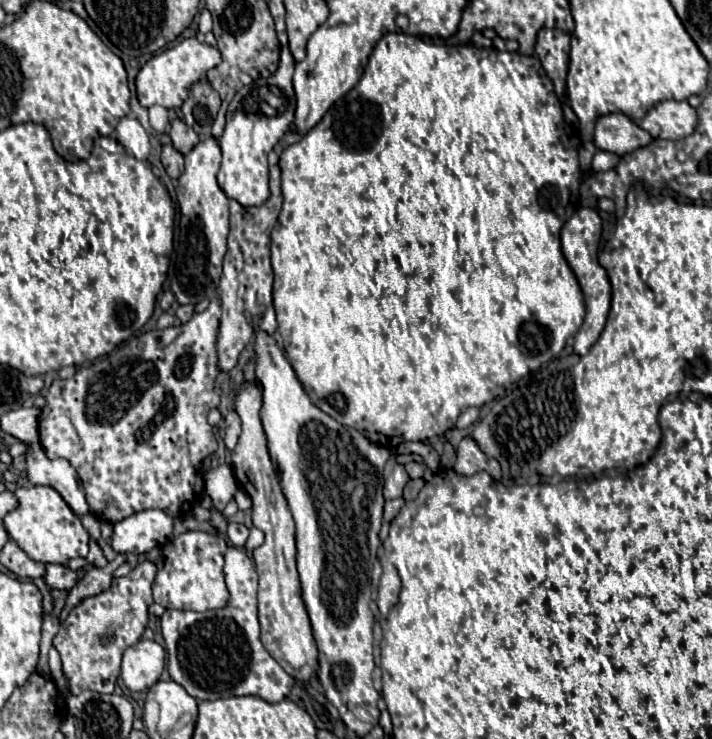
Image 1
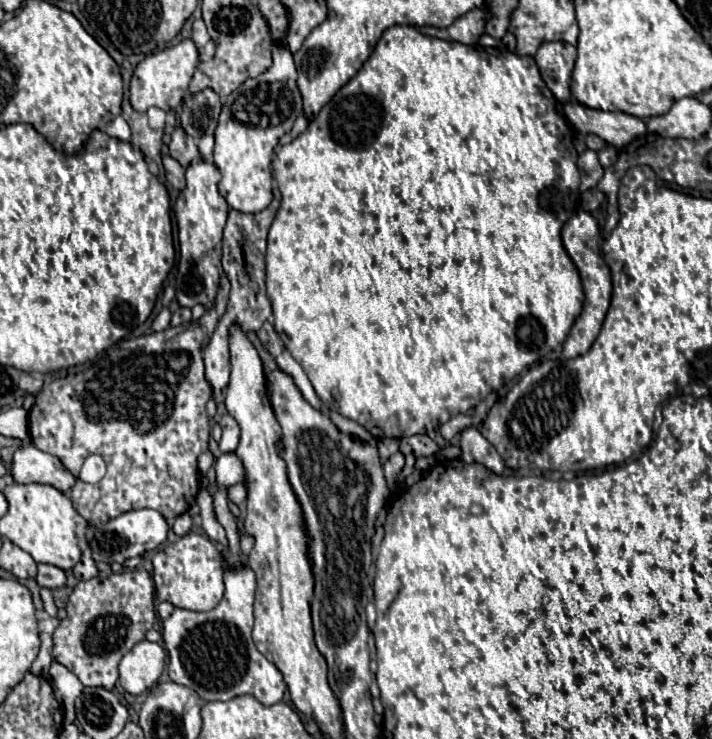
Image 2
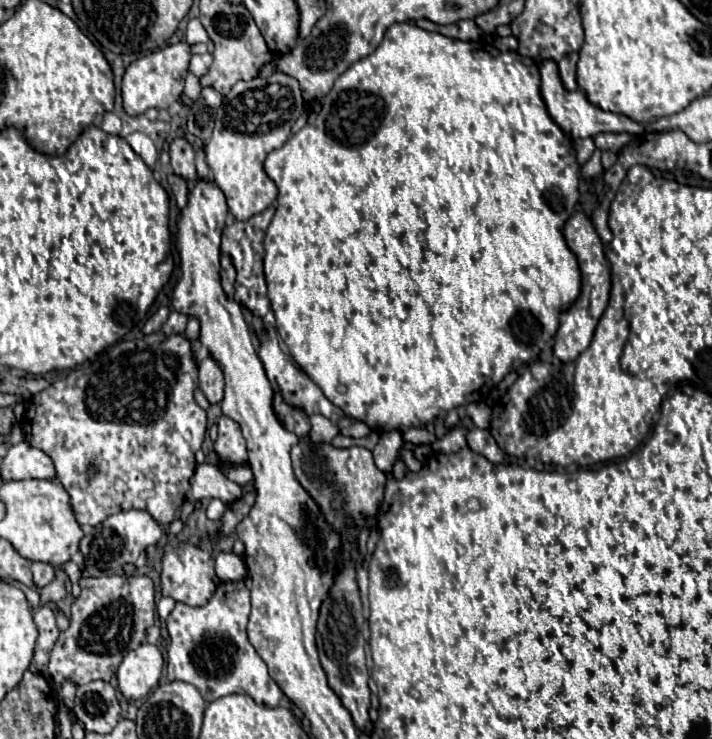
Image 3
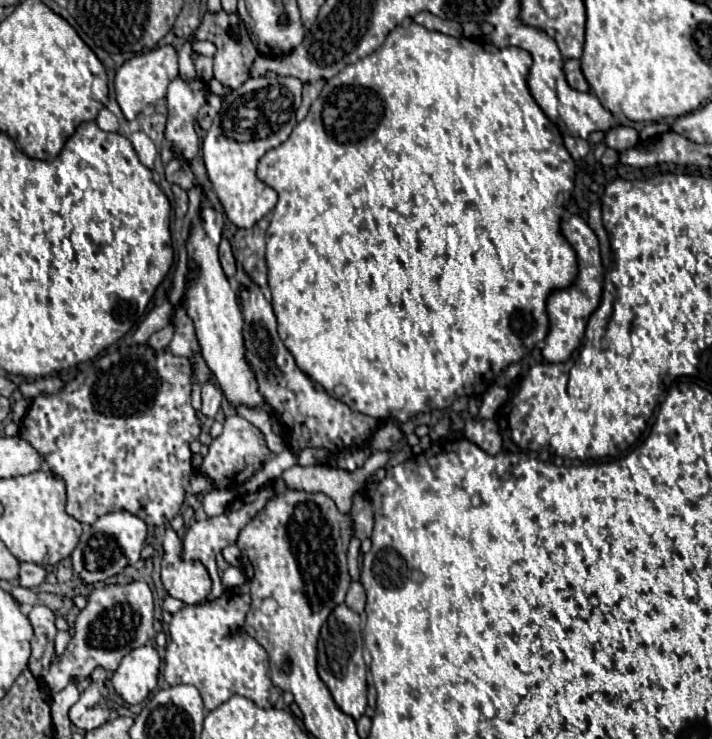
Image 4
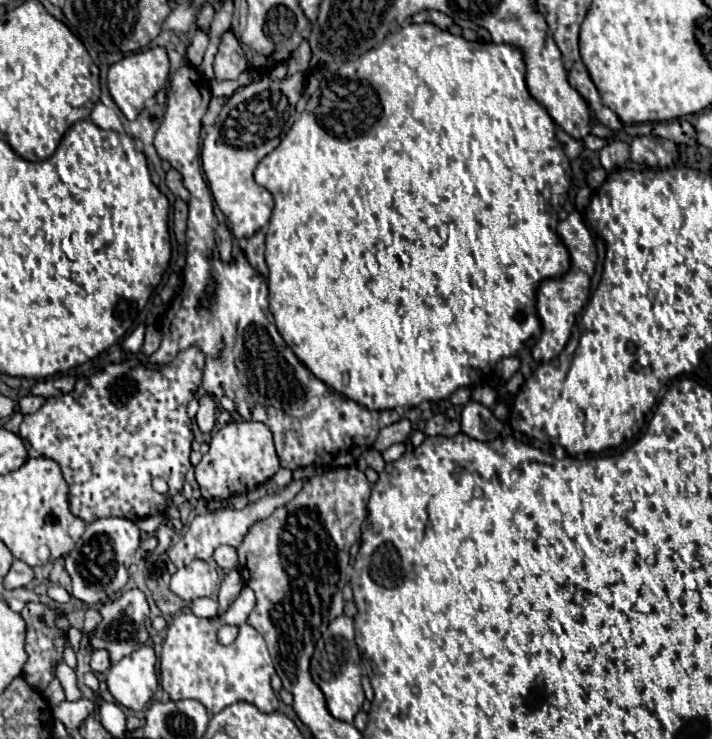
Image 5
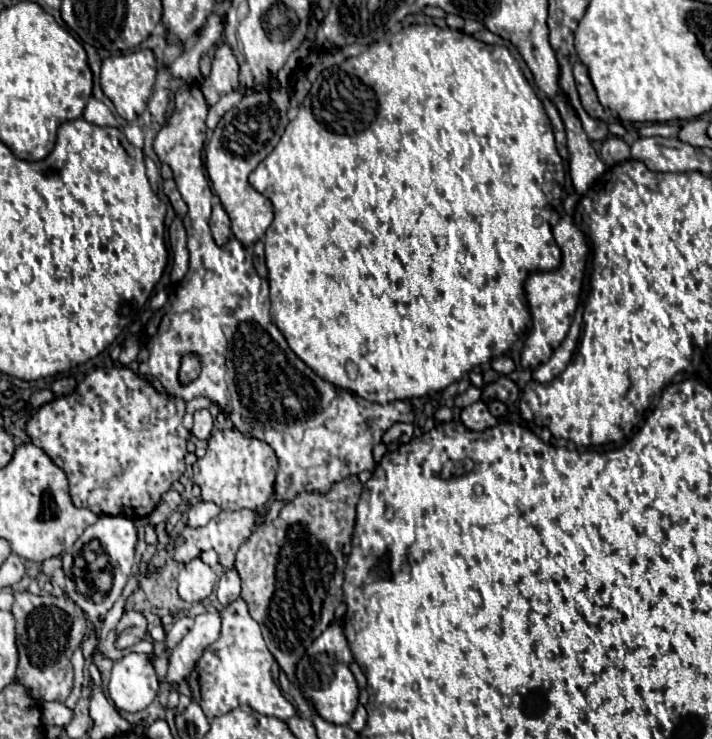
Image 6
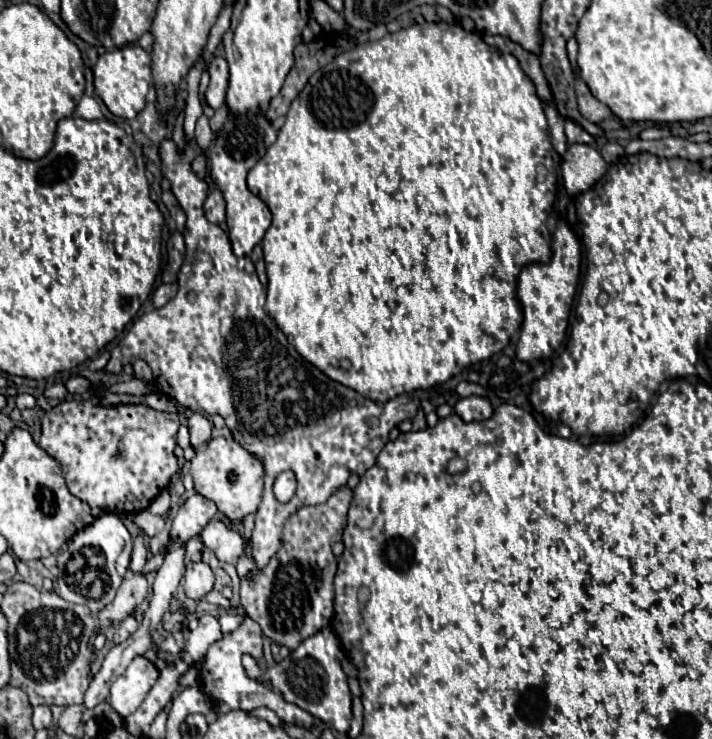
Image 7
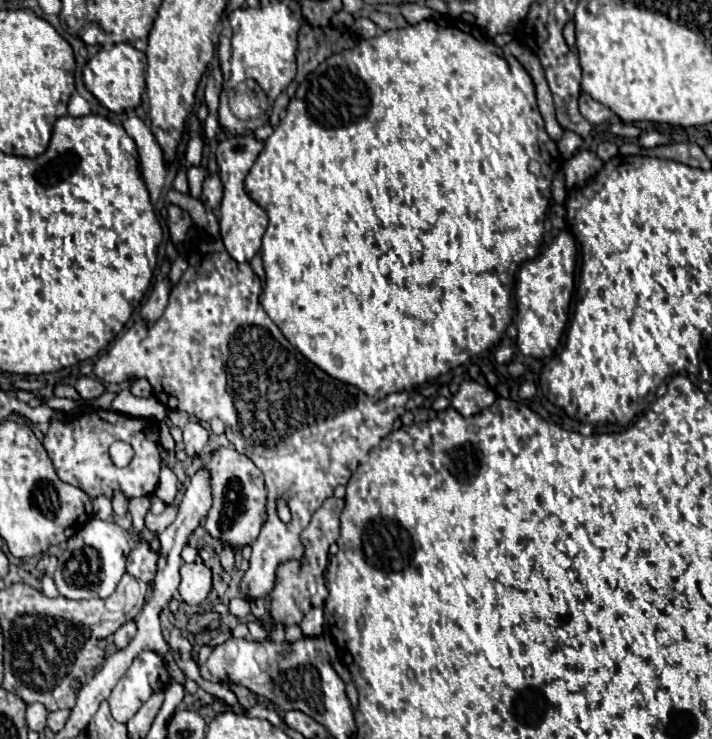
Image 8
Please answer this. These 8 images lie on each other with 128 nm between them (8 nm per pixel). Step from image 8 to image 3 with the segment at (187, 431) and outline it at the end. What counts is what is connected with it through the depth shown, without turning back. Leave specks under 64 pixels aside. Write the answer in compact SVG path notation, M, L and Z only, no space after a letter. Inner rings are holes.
M204 356L202 366L198 368L198 380L200 380L200 390L204 392L204 396L208 398L210 404L218 404L222 402L224 396L224 378L222 378L222 370L220 366L214 362L212 356Z

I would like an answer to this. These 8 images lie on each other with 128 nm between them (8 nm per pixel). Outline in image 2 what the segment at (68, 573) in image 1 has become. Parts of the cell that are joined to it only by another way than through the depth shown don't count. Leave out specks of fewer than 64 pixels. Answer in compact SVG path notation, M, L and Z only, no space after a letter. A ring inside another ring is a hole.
M38 564L38 576L36 576L36 582L44 588L62 588L66 584L66 574L64 570L56 568L56 566L50 566L50 564Z

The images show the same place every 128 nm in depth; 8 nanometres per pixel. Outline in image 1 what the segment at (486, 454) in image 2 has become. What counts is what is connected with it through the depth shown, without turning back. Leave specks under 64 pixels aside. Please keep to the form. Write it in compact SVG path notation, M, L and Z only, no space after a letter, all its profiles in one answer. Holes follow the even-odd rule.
M464 436L460 446L458 446L458 460L454 464L454 470L458 474L464 474L464 476L470 476L470 474L476 474L480 470L486 470L494 480L500 480L500 476L502 476L500 464L494 458L488 458L480 450L476 440L470 438L470 436Z

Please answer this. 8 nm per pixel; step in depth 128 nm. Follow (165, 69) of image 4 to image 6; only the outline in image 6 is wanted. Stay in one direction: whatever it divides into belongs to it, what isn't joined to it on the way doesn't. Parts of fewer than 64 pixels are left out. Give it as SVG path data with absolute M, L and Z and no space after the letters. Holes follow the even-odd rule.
M136 50L132 54L122 54L122 56L112 56L106 58L102 62L102 72L100 72L100 86L104 90L104 94L110 98L110 102L114 104L116 112L132 122L136 120L144 108L146 102L150 98L152 92L152 84L154 84L154 74L156 74L156 60L152 50Z

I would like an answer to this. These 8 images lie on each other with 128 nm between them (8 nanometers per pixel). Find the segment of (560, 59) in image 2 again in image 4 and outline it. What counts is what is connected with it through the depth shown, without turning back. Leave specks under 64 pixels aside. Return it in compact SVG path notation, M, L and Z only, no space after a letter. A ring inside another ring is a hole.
M566 60L564 64L564 72L566 72L566 80L572 88L580 90L580 92L592 92L590 84L586 82L582 70L580 70L580 60Z

